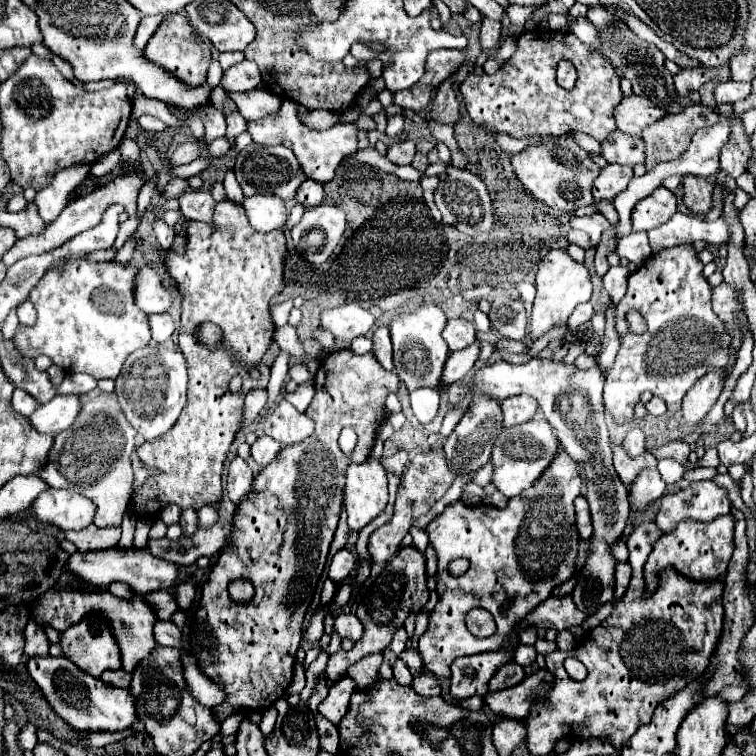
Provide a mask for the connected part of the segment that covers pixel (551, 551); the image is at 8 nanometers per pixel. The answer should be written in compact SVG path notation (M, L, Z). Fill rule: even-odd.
M560 451L544 471L544 477L540 477L522 495L512 497L506 509L496 509L484 503L466 507L462 501L454 501L426 527L428 541L438 557L436 591L440 595L430 615L428 631L418 639L426 671L438 677L448 677L450 665L456 657L500 651L508 643L508 635L516 625L536 605L546 601L554 587L574 575L578 555L574 499L580 495L580 485L582 479L578 465ZM458 557L466 557L470 561L470 569L460 577L452 577L448 575L446 565ZM506 603L508 611L500 613L500 607ZM474 607L482 607L494 615L498 631L492 637L478 639L468 633L464 617Z

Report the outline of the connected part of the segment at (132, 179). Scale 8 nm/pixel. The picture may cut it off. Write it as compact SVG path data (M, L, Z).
M124 139L120 143L120 153L122 153L122 161L124 161L124 173L120 173L118 177L106 181L104 185L100 185L98 189L94 189L92 193L88 195L82 195L74 201L70 201L62 213L58 215L56 221L52 221L50 225L46 225L46 229L38 235L30 235L30 237L24 237L24 239L18 239L16 245L2 257L4 265L10 267L14 265L18 259L24 259L24 257L30 257L30 255L42 255L42 253L48 253L48 251L54 251L58 247L62 247L66 241L70 241L72 237L76 237L78 233L82 231L88 231L92 227L96 227L104 215L104 211L114 205L114 203L122 203L126 209L132 207L132 215L136 215L136 199L138 199L138 193L144 185L144 179L138 175L136 177L136 169L138 169L138 145L130 139Z

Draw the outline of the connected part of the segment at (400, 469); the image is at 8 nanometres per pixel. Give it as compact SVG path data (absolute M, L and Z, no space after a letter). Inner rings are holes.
M398 451L398 453L392 455L392 457L382 457L382 459L380 459L380 465L384 467L384 471L386 471L386 473L392 473L392 475L396 475L396 477L400 477L400 479L402 479L402 475L404 475L406 463L408 463L406 451Z

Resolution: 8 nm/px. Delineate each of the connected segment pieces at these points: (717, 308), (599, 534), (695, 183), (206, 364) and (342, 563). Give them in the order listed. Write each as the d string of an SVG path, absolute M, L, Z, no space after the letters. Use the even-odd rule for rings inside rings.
M726 283L718 285L712 291L712 307L714 307L714 313L724 321L728 333L734 337L732 349L740 349L742 333L740 333L740 325L736 323L736 311L742 309L742 305L736 301L736 291Z
M530 359L524 365L492 363L474 373L474 387L482 389L486 395L492 395L498 401L522 393L534 397L546 421L554 427L560 447L580 465L586 483L584 499L590 505L594 533L590 537L588 557L582 571L578 573L572 599L578 609L586 609L588 613L594 613L614 597L616 559L612 555L612 547L620 541L630 511L628 487L620 481L612 465L612 449L610 449L604 403L602 403L602 387L604 387L602 369L594 365L592 369L582 371L576 369L574 365L566 365L550 359Z
M684 177L684 203L692 213L708 213L712 207L714 185L702 177Z
M220 201L216 203L216 211L214 211L214 219L212 223L202 223L202 221L190 221L186 227L186 235L188 235L188 251L184 257L174 255L172 251L164 251L166 257L166 265L170 275L178 281L178 289L184 297L182 301L182 329L180 329L180 351L186 360L188 372L187 384L187 400L176 425L164 433L164 437L158 437L156 441L152 441L152 445L156 445L156 449L160 449L160 445L164 445L164 453L172 453L172 457L148 457L148 453L144 453L144 443L136 449L138 457L146 463L146 465L154 465L158 469L162 469L160 475L148 479L142 489L138 493L134 493L130 507L134 509L134 513L138 517L144 515L154 515L148 513L148 509L152 507L152 511L156 511L156 507L162 507L166 503L174 503L178 507L192 507L192 509L200 509L206 503L218 503L222 499L222 471L224 471L224 463L230 451L230 445L236 439L236 433L240 429L242 423L242 415L244 415L244 395L254 389L254 387L266 387L268 385L268 377L270 377L270 369L268 367L258 367L260 369L260 377L258 381L250 379L246 375L246 369L260 363L260 359L264 357L272 335L274 335L274 323L270 317L270 309L268 303L270 299L280 293L284 289L282 283L282 271L284 271L284 255L286 255L286 239L282 229L270 231L270 233L260 233L256 229L252 229L248 215L244 213L244 207L232 201ZM204 321L214 321L218 327L222 327L222 333L226 333L226 349L222 351L208 351L206 347L202 347L196 341L196 331L198 325ZM234 375L240 375L244 379L242 389L232 393L230 391L230 381Z
M340 549L332 557L332 563L330 563L330 569L328 569L328 577L334 583L340 583L340 581L344 581L344 579L350 577L350 573L354 571L354 567L356 567L356 557L348 549Z

